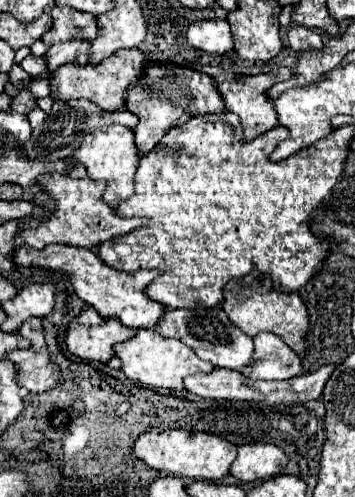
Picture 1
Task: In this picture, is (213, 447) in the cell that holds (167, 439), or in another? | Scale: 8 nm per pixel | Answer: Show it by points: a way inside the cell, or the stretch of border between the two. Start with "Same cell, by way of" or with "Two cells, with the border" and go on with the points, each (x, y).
Same cell, by way of (192, 447)

